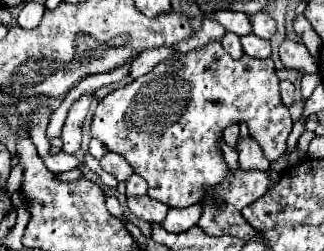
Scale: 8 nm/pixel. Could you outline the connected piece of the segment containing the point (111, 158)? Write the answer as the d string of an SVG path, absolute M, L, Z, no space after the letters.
M107 152L100 160L103 171L111 173L117 181L127 181L133 175L133 167L127 165L125 157L121 157L119 153Z

